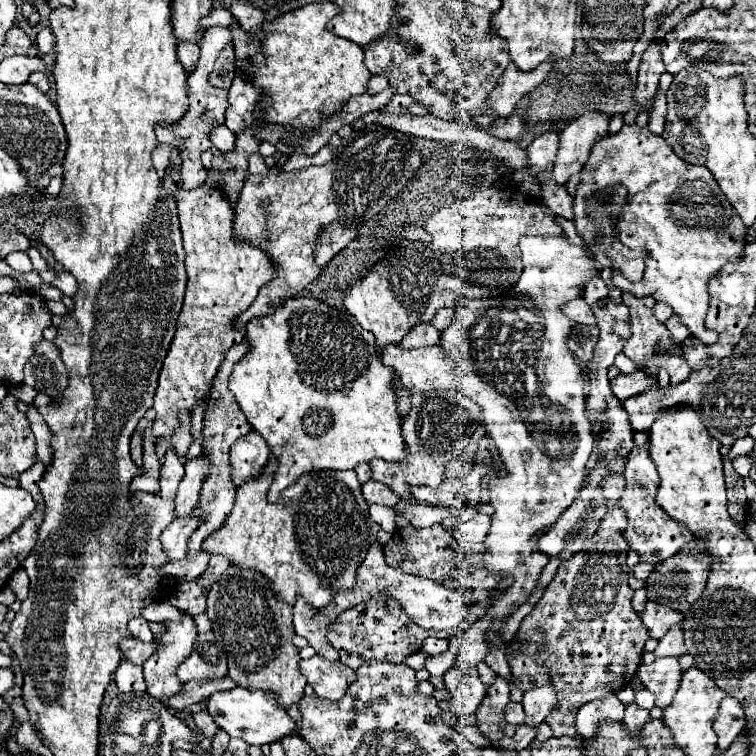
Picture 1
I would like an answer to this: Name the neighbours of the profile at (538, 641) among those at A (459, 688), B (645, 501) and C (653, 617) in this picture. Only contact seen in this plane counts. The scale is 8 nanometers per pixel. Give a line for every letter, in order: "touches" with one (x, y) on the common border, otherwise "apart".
A: apart
B: touches (621, 497)
C: touches (643, 625)

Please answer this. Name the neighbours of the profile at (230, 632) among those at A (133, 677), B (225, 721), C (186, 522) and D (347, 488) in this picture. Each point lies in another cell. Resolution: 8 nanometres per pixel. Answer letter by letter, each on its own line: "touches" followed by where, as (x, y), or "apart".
A: apart
B: touches (265, 690)
C: apart
D: touches (264, 577)

